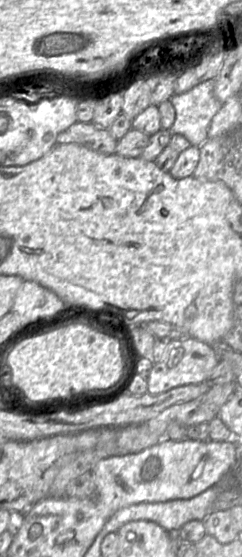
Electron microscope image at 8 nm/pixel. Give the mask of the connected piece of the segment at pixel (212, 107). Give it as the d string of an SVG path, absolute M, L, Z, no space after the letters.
M209 79L170 98L176 112L171 135L181 134L199 147L208 139L211 120L223 104L215 97L214 87L215 79Z

